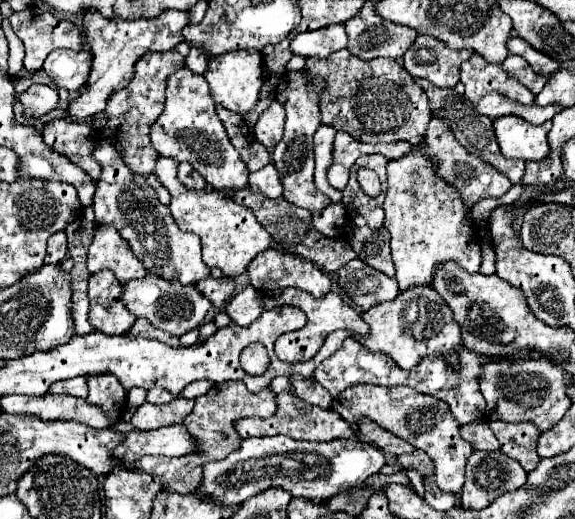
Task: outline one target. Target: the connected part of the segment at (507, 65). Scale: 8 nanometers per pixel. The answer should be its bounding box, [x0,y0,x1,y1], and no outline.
[501,55,547,93]

